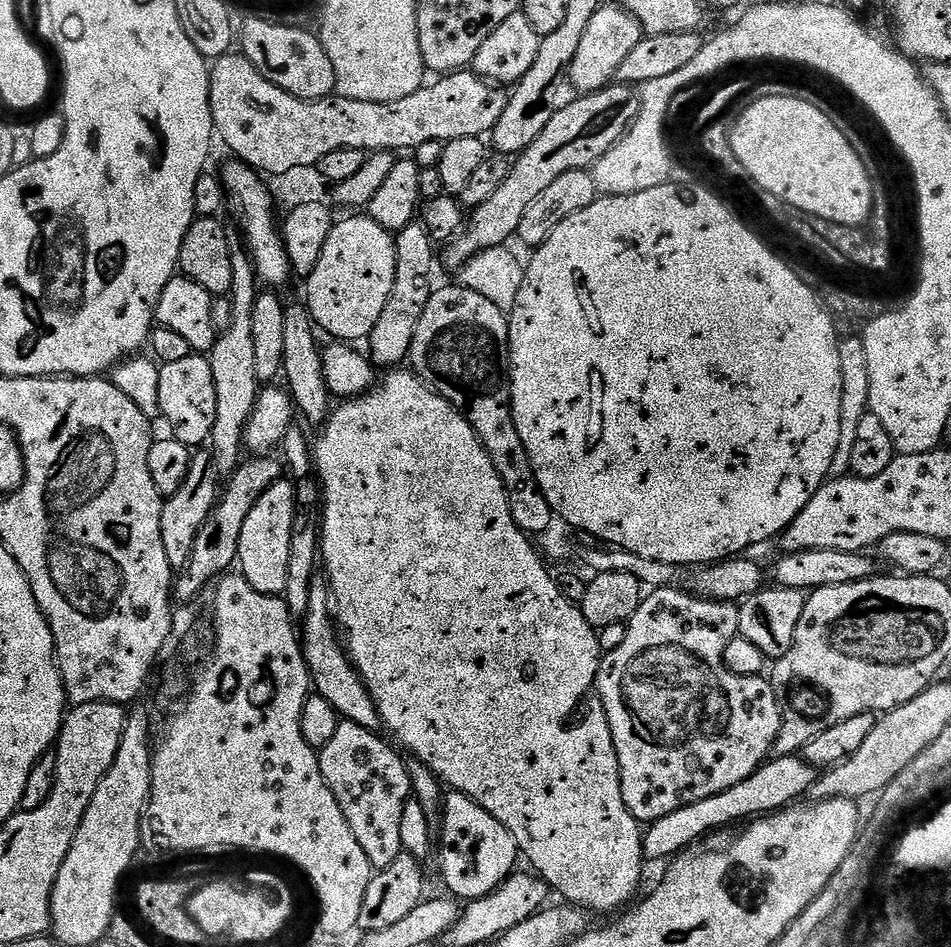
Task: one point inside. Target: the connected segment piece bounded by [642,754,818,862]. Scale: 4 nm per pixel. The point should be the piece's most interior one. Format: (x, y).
(778, 782)

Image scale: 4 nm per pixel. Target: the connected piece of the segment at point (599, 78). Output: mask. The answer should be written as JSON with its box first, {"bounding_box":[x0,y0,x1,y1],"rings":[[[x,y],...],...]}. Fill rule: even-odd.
{"bounding_box":[567,3,645,93],"rings":[[[605,3],[594,14],[594,18],[590,18],[586,31],[582,33],[582,42],[574,53],[574,62],[570,62],[568,67],[567,79],[570,84],[572,80],[577,93],[600,92],[609,87],[616,80],[618,66],[622,66],[622,61],[645,37],[640,23],[627,10],[612,4]]]}

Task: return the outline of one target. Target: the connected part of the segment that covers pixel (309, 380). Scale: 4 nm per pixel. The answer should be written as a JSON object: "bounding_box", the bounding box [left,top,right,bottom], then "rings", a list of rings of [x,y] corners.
{"bounding_box":[282,302,334,426],"rings":[[[294,302],[285,305],[284,335],[282,341],[283,379],[288,379],[286,391],[292,397],[293,405],[316,426],[323,425],[330,415],[330,405],[334,397],[328,391],[324,377],[324,357],[321,345],[316,345],[316,328],[312,323],[312,316],[307,305],[303,302]]]}

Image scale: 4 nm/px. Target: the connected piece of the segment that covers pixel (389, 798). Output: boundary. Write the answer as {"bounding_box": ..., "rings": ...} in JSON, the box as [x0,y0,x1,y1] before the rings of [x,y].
{"bounding_box":[318,719,412,870],"rings":[[[341,719],[338,730],[334,730],[334,738],[330,738],[330,742],[318,752],[322,778],[326,786],[330,786],[334,798],[338,798],[338,806],[342,806],[346,822],[350,822],[358,846],[366,850],[366,858],[370,858],[376,870],[390,866],[390,862],[404,851],[402,810],[412,796],[405,757],[389,744],[380,734]]]}

